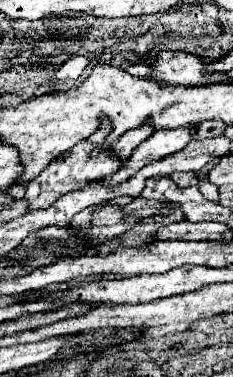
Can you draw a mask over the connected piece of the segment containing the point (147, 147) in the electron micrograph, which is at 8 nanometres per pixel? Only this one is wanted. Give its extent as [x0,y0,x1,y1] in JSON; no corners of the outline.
[104,126,196,184]

